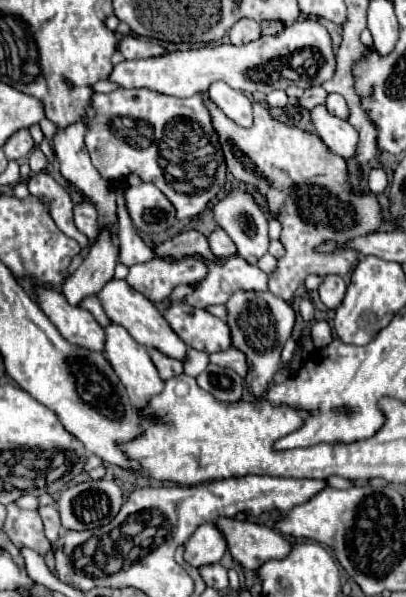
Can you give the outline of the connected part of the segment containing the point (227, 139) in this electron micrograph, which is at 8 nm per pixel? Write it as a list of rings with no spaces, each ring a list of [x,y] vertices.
[[[206,99],[206,103],[212,115],[214,129],[220,135],[220,145],[228,163],[228,171],[234,175],[234,179],[256,187],[258,193],[266,199],[268,209],[274,213],[274,219],[278,219],[282,225],[280,243],[284,245],[286,253],[278,259],[278,269],[270,275],[270,283],[268,283],[270,291],[276,297],[288,301],[292,299],[294,291],[304,283],[308,275],[328,275],[328,273],[346,275],[352,269],[354,259],[360,257],[360,253],[356,253],[356,257],[354,257],[354,249],[336,249],[336,253],[316,253],[314,247],[320,245],[320,241],[352,241],[352,237],[376,233],[384,221],[378,199],[368,193],[362,193],[362,195],[352,193],[348,185],[350,183],[348,173],[344,171],[346,163],[338,161],[338,157],[328,151],[328,147],[320,141],[316,133],[304,131],[294,123],[286,123],[278,117],[272,117],[270,109],[264,103],[254,103],[254,125],[248,129],[228,119],[210,99]]]

